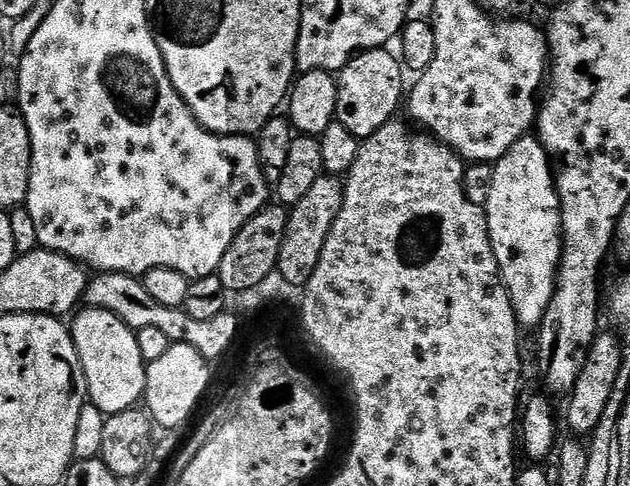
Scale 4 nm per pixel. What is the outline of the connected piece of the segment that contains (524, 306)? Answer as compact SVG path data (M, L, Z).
M536 135L523 137L492 165L489 197L483 200L488 218L492 252L500 266L501 279L512 299L518 323L540 325L557 279L561 263L561 210L557 198L555 172L545 145Z

